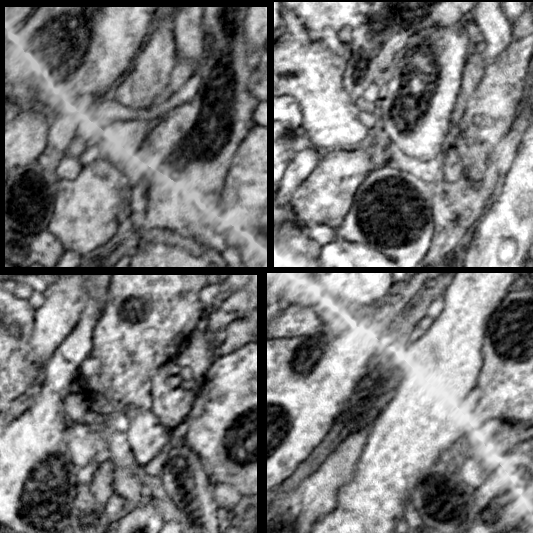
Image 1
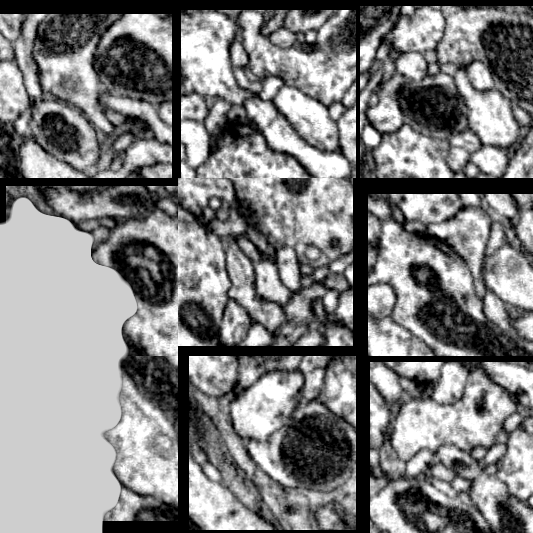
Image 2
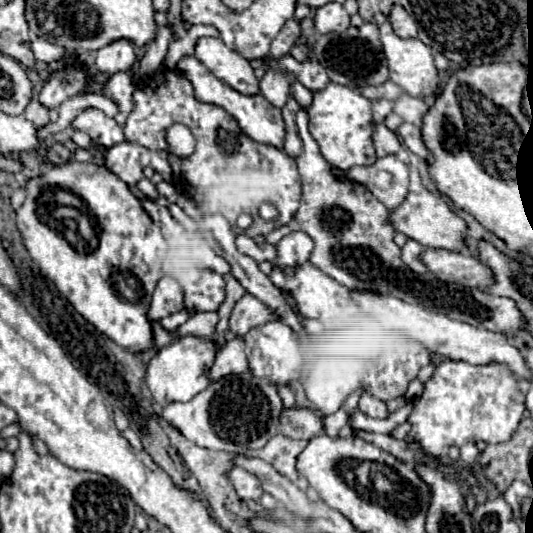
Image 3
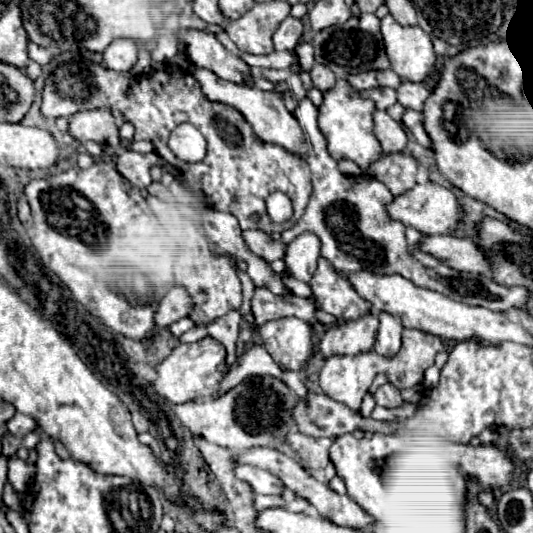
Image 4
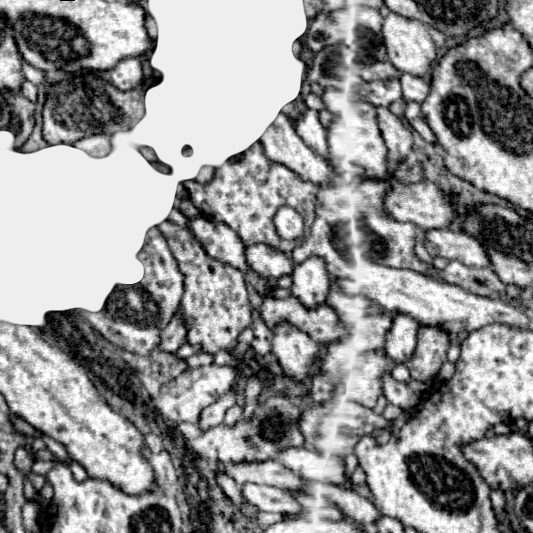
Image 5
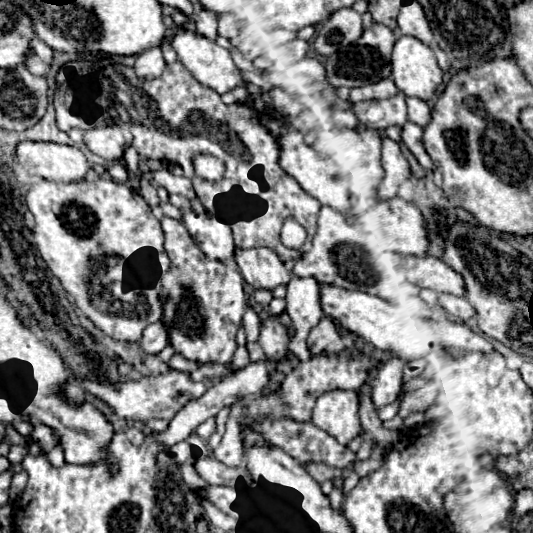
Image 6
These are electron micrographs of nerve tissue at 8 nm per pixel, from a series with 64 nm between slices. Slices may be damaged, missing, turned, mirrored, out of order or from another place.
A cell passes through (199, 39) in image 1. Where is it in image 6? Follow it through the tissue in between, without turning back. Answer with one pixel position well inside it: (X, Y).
(428, 272)

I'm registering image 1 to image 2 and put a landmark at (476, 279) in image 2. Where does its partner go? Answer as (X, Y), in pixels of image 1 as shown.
(161, 119)

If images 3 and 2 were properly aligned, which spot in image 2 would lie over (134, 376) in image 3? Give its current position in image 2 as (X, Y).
(211, 411)

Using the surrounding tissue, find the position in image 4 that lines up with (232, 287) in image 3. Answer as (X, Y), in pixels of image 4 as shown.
(246, 286)

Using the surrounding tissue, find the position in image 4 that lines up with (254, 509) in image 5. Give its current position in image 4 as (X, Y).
(237, 490)

